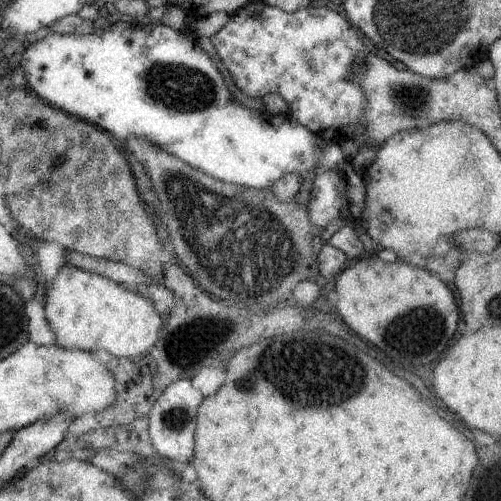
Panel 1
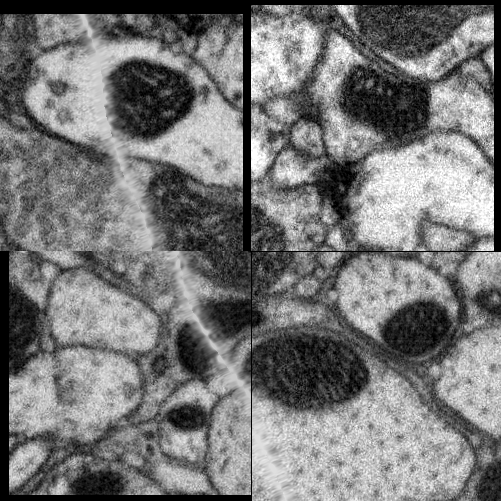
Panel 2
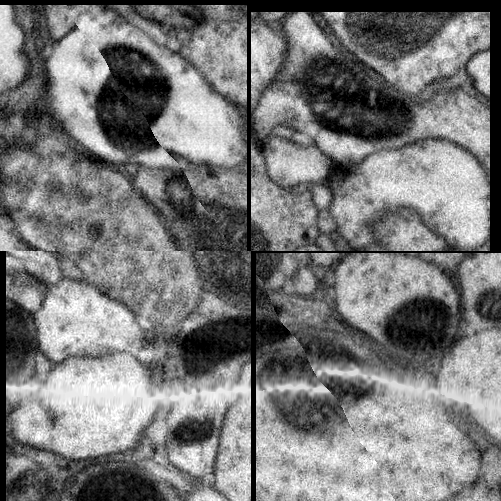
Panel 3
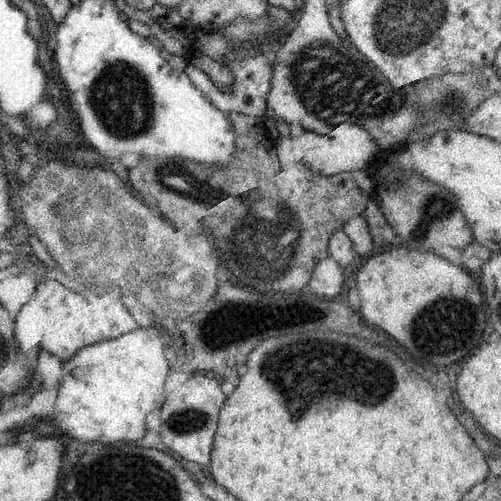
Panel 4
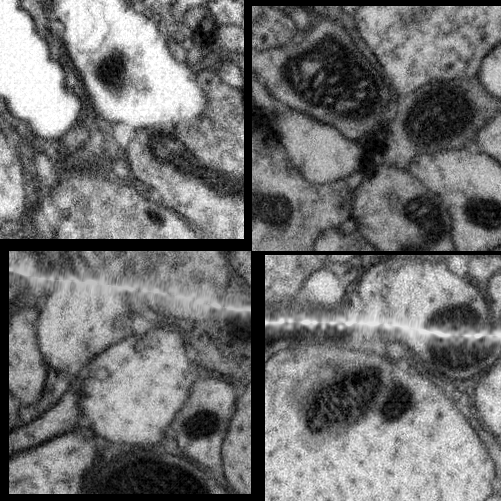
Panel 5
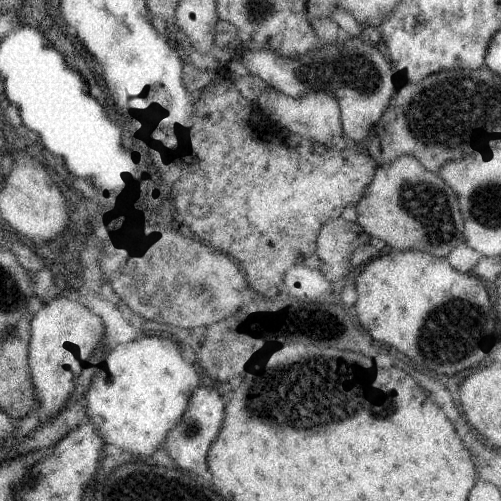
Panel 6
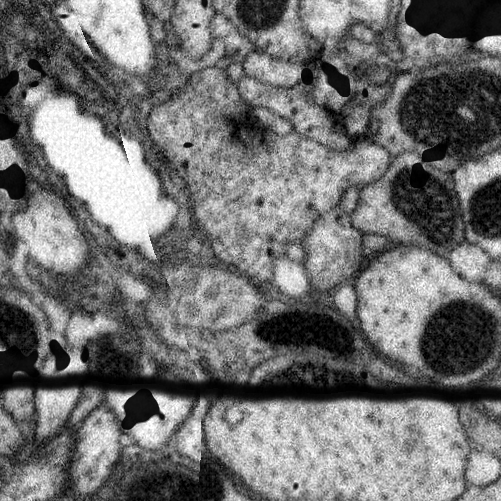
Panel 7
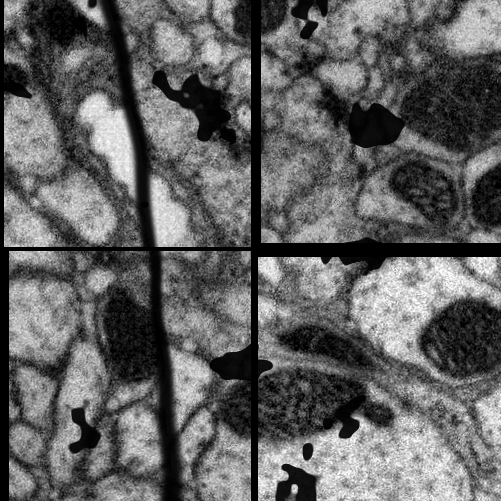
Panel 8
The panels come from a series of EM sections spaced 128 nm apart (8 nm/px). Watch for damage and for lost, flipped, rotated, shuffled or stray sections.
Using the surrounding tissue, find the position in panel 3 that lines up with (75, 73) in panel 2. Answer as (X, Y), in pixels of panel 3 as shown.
(78, 68)

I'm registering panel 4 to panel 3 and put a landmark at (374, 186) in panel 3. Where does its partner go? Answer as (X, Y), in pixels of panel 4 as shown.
(406, 177)

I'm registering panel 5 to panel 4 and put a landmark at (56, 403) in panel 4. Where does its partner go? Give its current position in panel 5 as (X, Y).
(63, 403)

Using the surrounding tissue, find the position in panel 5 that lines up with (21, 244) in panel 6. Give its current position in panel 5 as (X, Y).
(6, 231)

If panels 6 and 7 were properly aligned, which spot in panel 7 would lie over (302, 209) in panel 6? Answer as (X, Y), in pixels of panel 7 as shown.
(300, 208)

